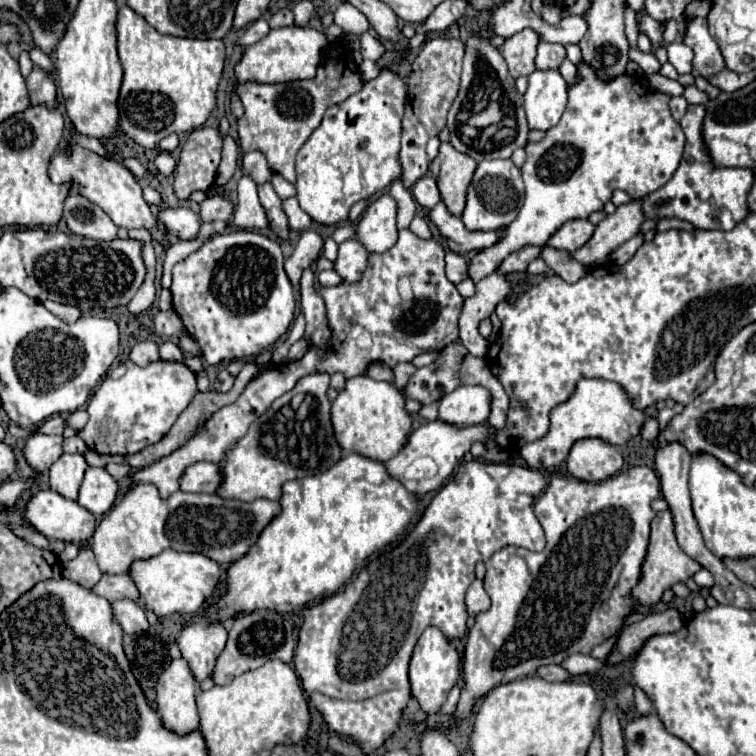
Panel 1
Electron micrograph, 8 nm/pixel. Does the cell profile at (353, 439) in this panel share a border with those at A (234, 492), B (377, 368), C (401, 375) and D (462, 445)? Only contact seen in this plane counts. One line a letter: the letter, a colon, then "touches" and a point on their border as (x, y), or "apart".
A: touches (333, 430)
B: touches (376, 379)
C: touches (394, 385)
D: touches (402, 447)

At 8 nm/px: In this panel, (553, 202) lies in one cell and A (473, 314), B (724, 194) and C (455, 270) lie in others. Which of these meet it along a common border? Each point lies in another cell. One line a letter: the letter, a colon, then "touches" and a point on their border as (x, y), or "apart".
A: touches (485, 276)
B: touches (677, 166)
C: touches (466, 267)

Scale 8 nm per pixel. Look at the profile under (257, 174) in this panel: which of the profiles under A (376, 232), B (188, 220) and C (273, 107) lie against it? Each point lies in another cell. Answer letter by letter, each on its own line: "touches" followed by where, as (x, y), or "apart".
A: apart
B: apart
C: touches (263, 155)

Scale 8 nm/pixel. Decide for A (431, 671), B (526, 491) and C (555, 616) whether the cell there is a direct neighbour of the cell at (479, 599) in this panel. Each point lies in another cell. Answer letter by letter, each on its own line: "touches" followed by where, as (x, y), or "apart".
A: apart
B: touches (465, 596)
C: touches (489, 599)

